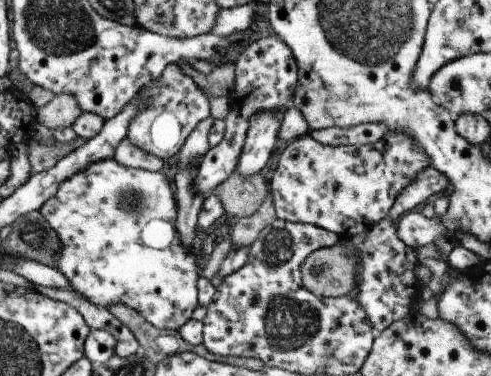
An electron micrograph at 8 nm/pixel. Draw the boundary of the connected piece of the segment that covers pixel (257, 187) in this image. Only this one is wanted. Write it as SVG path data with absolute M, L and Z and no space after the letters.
M236 170L211 190L211 194L221 200L225 214L236 219L256 214L268 193L266 182L260 174L242 176Z

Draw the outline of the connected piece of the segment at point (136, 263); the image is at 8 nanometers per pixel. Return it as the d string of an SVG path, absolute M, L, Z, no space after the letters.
M114 157L99 160L88 165L84 170L76 172L74 176L67 178L60 183L57 193L48 199L40 210L42 216L48 221L48 224L56 231L60 242L61 251L57 254L55 263L58 269L67 279L71 288L84 295L92 304L100 308L108 309L112 305L123 304L139 312L152 326L159 328L163 332L175 333L179 328L192 318L192 312L198 306L198 264L196 255L192 253L192 248L188 248L181 243L178 238L177 228L177 200L172 192L172 186L164 173L164 169L159 171L149 171L144 169L135 169L122 166Z

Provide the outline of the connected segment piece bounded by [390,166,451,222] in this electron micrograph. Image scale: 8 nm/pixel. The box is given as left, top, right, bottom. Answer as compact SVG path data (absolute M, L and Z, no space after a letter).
M432 166L424 169L423 172L397 196L397 199L392 205L392 212L390 212L392 220L397 222L401 216L410 212L412 208L420 206L422 202L426 202L430 196L449 193L450 188L448 176L443 175Z

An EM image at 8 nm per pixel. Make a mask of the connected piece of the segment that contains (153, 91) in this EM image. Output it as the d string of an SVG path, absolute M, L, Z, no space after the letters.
M176 63L168 65L164 72L137 96L145 98L145 107L132 117L127 137L136 146L164 160L179 152L198 123L211 115L209 98L200 90L194 79L182 72Z

